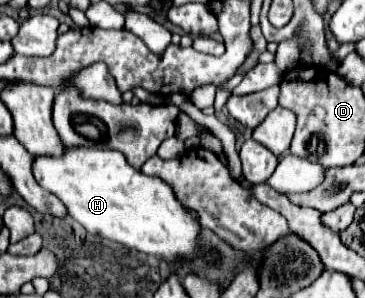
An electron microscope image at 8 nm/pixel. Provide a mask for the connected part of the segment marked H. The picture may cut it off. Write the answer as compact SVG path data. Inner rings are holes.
M64 148L62 156L36 156L34 178L38 184L56 194L68 214L80 222L90 234L120 242L128 248L176 260L178 256L198 258L198 220L194 212L186 212L176 200L172 188L156 176L146 176L132 168L122 152L112 148Z

